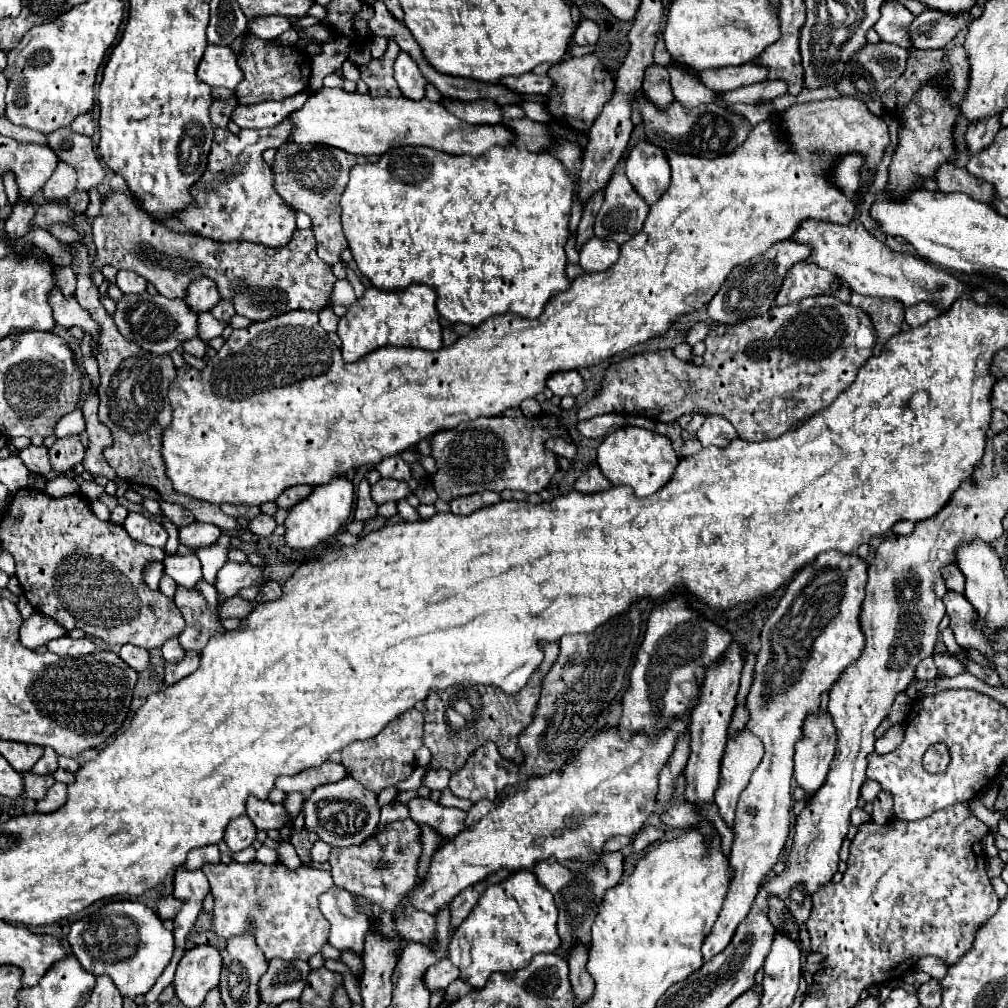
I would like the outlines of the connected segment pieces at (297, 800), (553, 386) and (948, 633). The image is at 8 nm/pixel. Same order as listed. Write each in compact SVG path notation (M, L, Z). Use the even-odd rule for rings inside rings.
M298 791L288 793L286 799L282 801L282 805L284 805L284 809L286 809L286 815L290 815L292 821L302 813L302 803L304 803L304 795L298 793Z
M558 371L554 375L550 375L546 379L546 387L558 395L558 397L564 397L564 395L572 395L576 397L578 393L584 391L584 383L582 383L582 377L576 373L576 371Z
M946 627L941 632L942 642L944 643L945 647L948 650L948 652L950 652L951 654L955 654L960 649L960 646L956 642L956 639L953 636L953 634L954 633L953 633L952 629L950 629L950 627Z

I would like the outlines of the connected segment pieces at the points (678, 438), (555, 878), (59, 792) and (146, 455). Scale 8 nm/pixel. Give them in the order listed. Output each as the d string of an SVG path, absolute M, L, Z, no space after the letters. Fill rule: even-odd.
M658 421L656 423L656 431L662 433L662 435L666 435L666 437L670 437L672 439L672 447L676 449L676 453L680 453L680 447L682 447L684 439L682 439L682 429L680 429L680 425L676 421L672 421L672 423Z
M602 853L596 863L590 863L580 869L568 869L560 865L556 859L542 859L534 865L534 875L538 883L554 895L558 907L558 935L562 939L560 949L556 951L560 957L568 957L574 945L590 945L590 927L598 915L598 905L602 903L608 889L620 883L624 857L622 853Z
M54 783L50 787L50 791L46 793L46 797L36 801L36 811L38 813L52 813L54 809L62 807L62 803L66 803L66 785L64 783Z
M78 275L74 297L100 327L98 355L96 355L98 367L100 367L98 417L108 429L112 429L112 435L114 435L114 445L104 449L104 457L108 465L116 471L120 479L128 481L130 485L138 483L138 485L154 487L164 501L176 503L188 509L196 517L196 521L212 523L212 525L218 525L220 529L240 530L241 527L236 523L236 519L224 515L218 505L190 499L186 495L178 495L172 489L172 483L166 479L164 461L160 455L160 441L162 441L164 427L168 427L168 423L172 421L172 409L168 401L168 385L176 377L176 367L172 365L172 359L168 355L150 355L142 351L136 343L130 343L118 333L112 317L108 315L108 311L102 307L98 299L98 287L90 281L90 275Z

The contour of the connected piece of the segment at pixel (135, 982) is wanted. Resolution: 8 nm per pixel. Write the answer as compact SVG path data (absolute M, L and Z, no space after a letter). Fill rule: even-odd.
M114 901L96 915L74 921L68 941L74 957L78 957L86 971L112 977L122 997L130 999L148 993L174 955L172 931L162 925L152 909L138 901Z

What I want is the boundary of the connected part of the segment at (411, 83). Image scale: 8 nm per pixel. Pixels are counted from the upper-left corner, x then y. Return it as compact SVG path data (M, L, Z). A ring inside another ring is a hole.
M404 51L396 57L394 79L396 79L396 83L398 83L398 87L400 87L404 97L408 97L408 99L422 99L424 97L426 79L420 73L418 65Z

